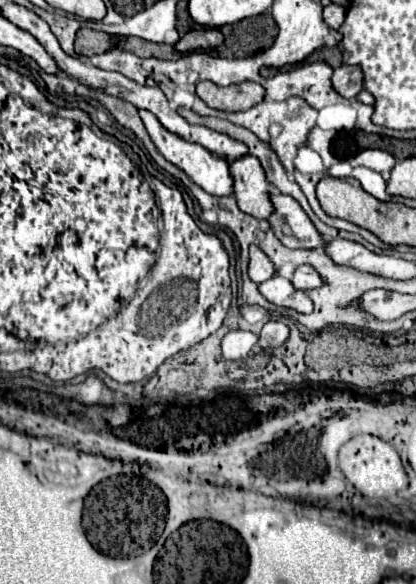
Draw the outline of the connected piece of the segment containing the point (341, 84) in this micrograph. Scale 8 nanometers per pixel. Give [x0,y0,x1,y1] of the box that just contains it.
[333,64,363,98]

